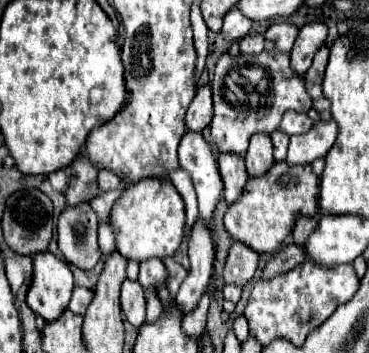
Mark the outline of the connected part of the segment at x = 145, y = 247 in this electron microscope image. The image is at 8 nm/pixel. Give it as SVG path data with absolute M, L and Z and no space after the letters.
M140 179L126 187L112 207L116 249L132 261L142 263L150 257L172 257L184 239L184 201L170 179Z

